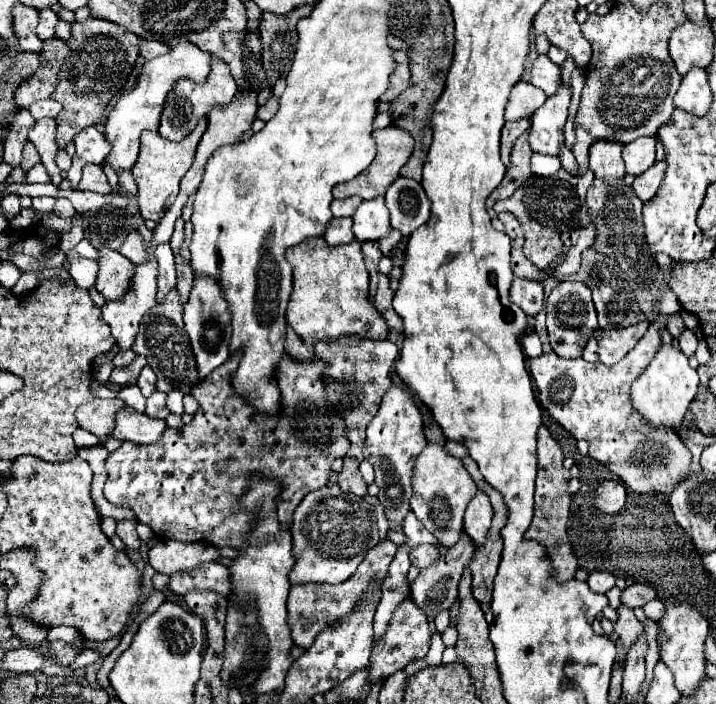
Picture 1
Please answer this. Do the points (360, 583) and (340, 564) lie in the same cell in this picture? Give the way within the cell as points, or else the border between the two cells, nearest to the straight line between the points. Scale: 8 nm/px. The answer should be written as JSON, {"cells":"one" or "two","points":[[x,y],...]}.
{"cells":"two","points":[[307,585],[339,585],[344,581],[349,581],[350,577],[354,576],[356,569],[358,569],[366,555],[370,552],[370,549],[378,545]]}

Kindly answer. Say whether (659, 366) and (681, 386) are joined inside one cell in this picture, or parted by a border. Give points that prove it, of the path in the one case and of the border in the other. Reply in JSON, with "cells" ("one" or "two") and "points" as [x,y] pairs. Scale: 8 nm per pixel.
{"cells":"one","points":[[666,382]]}

